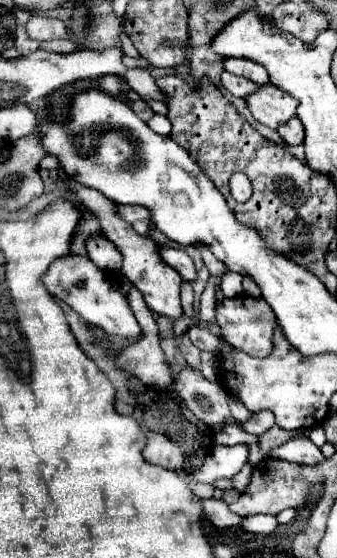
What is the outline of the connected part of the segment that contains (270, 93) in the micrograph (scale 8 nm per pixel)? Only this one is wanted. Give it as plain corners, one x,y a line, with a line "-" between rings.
261,84
259,90
255,90
255,94
249,94
245,98
245,102
253,118
273,130
279,124
293,118
295,108
299,104
293,96
289,96
287,92
279,90
273,84

